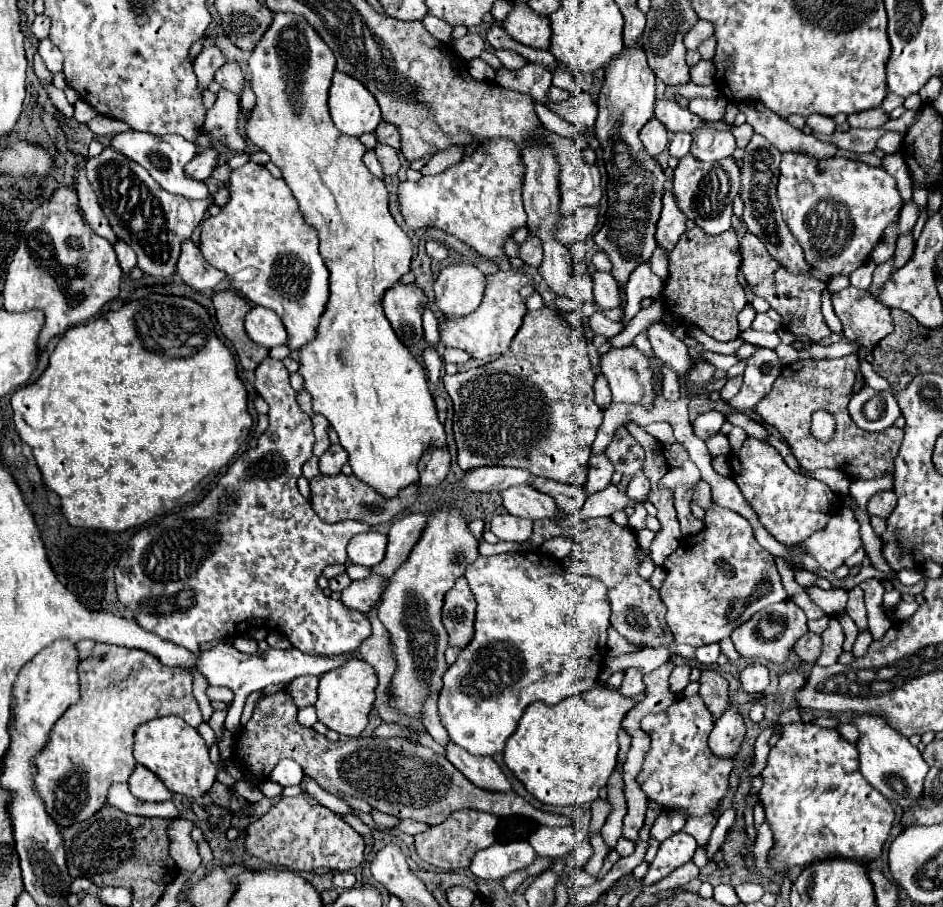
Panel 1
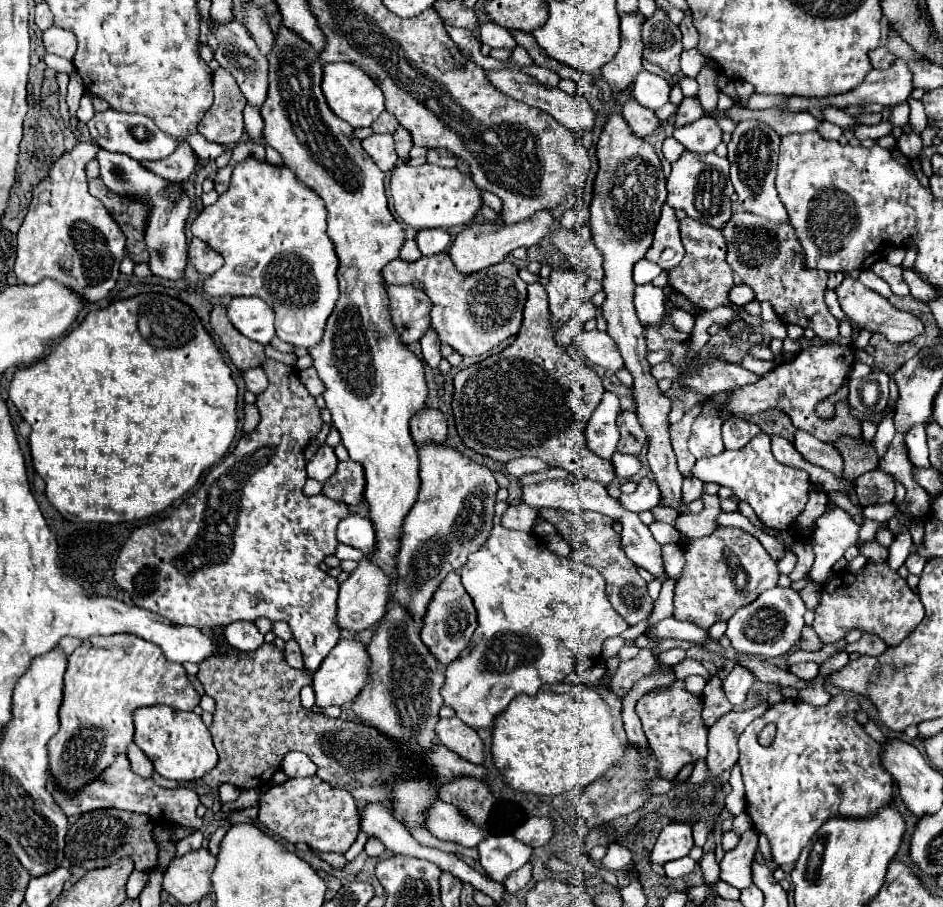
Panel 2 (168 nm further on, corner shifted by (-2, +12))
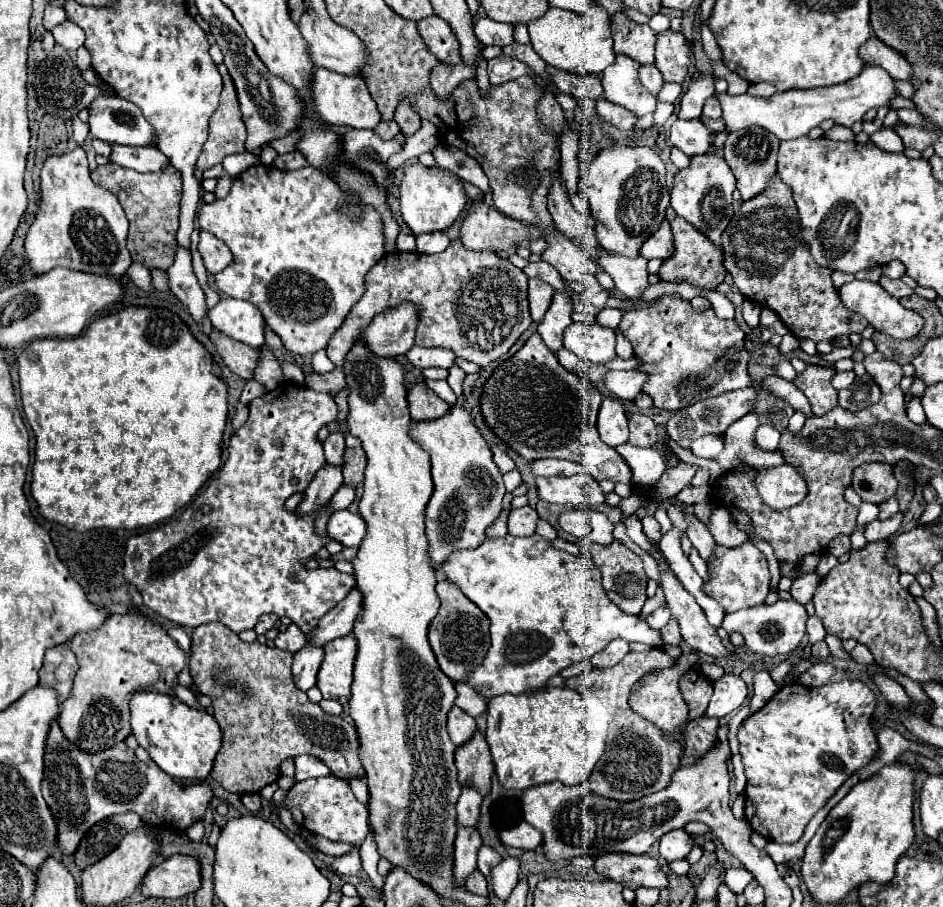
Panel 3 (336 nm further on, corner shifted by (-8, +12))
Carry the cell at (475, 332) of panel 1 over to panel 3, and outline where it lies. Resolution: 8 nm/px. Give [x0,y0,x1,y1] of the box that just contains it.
[306,239,532,395]

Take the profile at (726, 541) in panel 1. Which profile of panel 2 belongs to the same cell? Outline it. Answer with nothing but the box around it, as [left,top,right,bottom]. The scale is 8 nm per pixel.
[674,527,778,629]

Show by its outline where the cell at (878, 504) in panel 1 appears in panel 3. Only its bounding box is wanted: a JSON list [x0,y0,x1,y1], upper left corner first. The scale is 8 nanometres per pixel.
[852,463,898,503]

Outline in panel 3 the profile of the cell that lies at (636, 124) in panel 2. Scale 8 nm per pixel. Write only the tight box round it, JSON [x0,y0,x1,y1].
[596,99,638,129]

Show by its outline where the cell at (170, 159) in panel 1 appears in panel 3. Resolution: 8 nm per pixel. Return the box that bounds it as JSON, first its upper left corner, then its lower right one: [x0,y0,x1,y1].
[90,97,156,147]

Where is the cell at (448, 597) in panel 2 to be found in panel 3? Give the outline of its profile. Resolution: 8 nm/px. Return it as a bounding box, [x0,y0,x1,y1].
[428,579,488,681]

